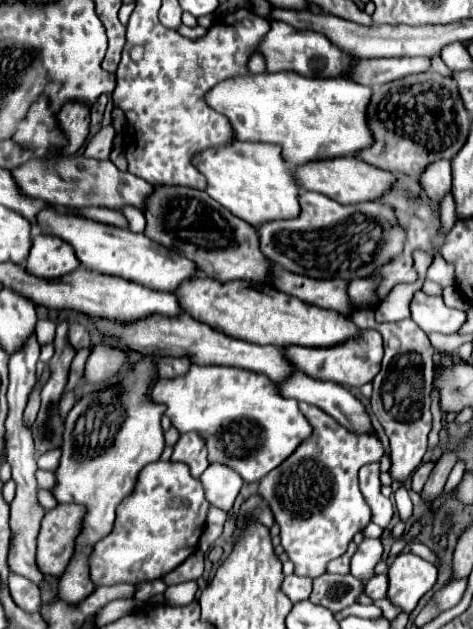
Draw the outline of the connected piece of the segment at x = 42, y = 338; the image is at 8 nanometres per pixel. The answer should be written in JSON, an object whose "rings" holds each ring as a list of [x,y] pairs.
{"rings":[[[38,320],[36,338],[38,338],[40,346],[52,344],[54,342],[54,334],[56,334],[56,324],[54,322],[50,322],[50,320]]]}

